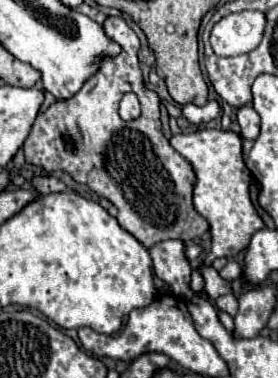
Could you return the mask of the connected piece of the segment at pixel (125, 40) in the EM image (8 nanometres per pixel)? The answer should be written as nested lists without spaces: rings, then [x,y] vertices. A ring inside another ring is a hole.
[[[108,17],[106,35],[122,47],[118,57],[106,59],[100,71],[68,101],[56,101],[34,121],[24,141],[26,161],[44,171],[66,171],[74,181],[88,185],[118,209],[120,225],[132,233],[146,249],[166,239],[190,241],[208,231],[208,221],[196,213],[192,191],[196,173],[192,165],[172,149],[160,127],[160,97],[146,89],[142,79],[138,49],[140,41],[122,17]],[[126,91],[134,91],[142,105],[142,115],[132,123],[118,117],[118,103]]]

